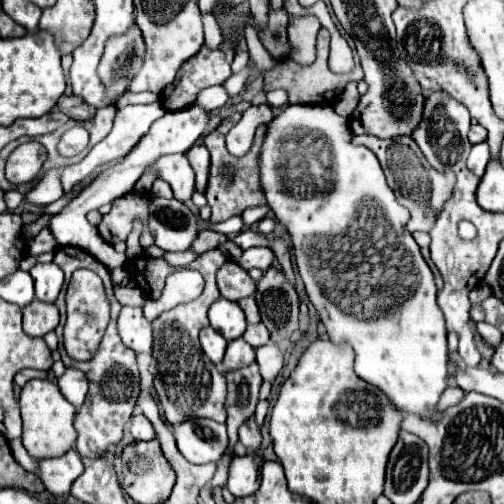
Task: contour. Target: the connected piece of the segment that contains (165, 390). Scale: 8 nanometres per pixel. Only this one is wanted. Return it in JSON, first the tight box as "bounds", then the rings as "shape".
{"bounds":[152,250,228,424],"shape":[[[208,250],[200,254],[196,260],[190,262],[188,268],[198,270],[204,280],[204,292],[200,298],[188,304],[180,304],[164,314],[160,314],[152,322],[154,332],[154,350],[152,356],[156,360],[156,376],[154,376],[154,388],[158,394],[158,400],[162,404],[164,416],[170,424],[180,424],[188,418],[212,418],[216,422],[226,422],[226,378],[222,372],[216,370],[216,366],[202,354],[198,332],[208,324],[208,308],[212,302],[220,298],[218,286],[216,286],[216,270],[220,270],[228,258],[218,250]]]}

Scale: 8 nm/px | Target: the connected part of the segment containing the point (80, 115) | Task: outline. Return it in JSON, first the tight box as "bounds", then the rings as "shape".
{"bounds":[58,94,96,120],"shape":[[[64,94],[60,100],[58,100],[58,110],[60,112],[64,112],[66,116],[70,116],[70,118],[78,118],[78,120],[88,120],[88,118],[92,118],[94,116],[94,112],[96,112],[96,108],[92,108],[90,104],[86,104],[80,96],[76,96],[76,94]]]}

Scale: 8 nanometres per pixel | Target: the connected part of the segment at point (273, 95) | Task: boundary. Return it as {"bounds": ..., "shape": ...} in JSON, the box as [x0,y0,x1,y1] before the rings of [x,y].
{"bounds":[266,90,288,108],"shape":[[[272,90],[272,92],[268,92],[266,100],[268,100],[268,106],[272,106],[272,108],[280,108],[280,106],[288,104],[288,98],[286,98],[284,90]]]}

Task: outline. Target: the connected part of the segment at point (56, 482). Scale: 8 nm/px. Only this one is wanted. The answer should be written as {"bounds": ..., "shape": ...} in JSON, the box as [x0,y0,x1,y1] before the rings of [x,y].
{"bounds":[40,448,84,496],"shape":[[[72,448],[60,458],[40,460],[40,480],[52,496],[70,494],[72,482],[84,472],[78,452]]]}

